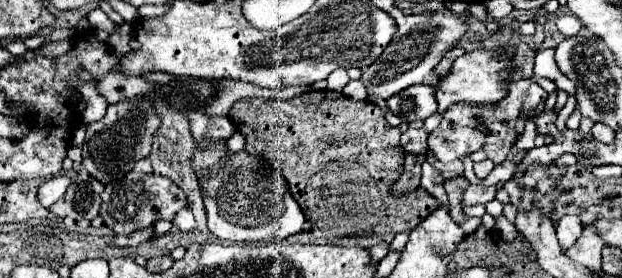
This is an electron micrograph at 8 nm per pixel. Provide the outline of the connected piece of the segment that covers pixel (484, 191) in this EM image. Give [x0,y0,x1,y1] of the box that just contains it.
[463,184,497,206]

